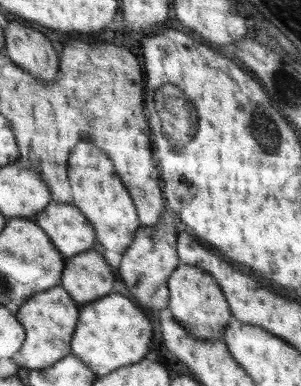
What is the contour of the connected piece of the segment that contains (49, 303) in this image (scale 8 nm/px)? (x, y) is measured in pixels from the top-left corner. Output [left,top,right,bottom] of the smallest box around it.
[16,285,78,370]

